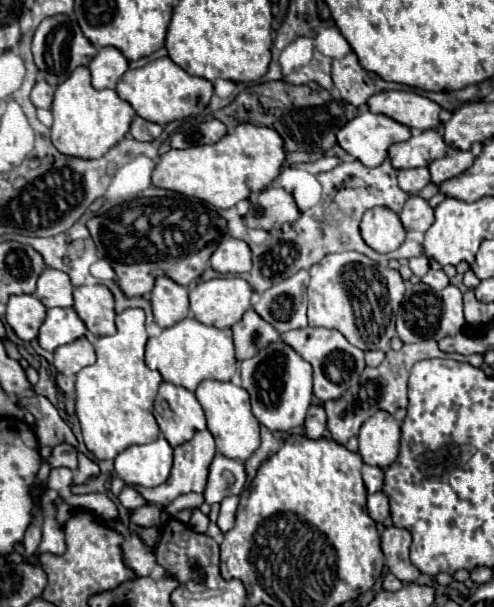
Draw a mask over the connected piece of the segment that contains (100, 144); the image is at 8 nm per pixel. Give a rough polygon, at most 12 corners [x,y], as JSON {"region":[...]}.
{"region":[[87,66],[57,86],[53,146],[101,158],[127,134],[133,106],[95,90]]}

